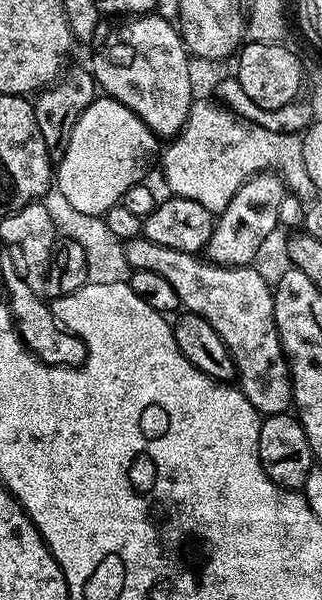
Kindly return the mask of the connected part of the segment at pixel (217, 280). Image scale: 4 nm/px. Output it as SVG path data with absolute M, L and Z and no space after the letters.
M142 236L123 243L123 248L132 270L148 270L165 276L173 292L177 292L180 307L213 324L213 332L221 336L225 348L229 348L233 356L239 389L260 415L285 414L292 409L291 367L283 355L278 334L273 332L273 286L253 265L216 266L183 250L153 244L153 240Z

